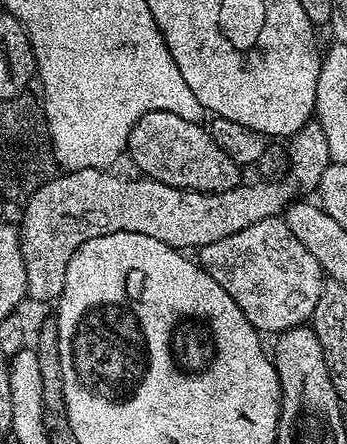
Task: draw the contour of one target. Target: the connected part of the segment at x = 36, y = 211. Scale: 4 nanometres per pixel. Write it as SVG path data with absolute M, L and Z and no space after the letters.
M310 121L307 125L303 125L303 129L299 129L295 134L288 136L287 146L291 156L291 166L288 175L283 181L256 181L248 187L242 185L233 187L229 191L188 191L187 189L178 189L171 185L163 185L154 179L146 179L144 177L136 177L137 179L124 179L123 176L117 175L113 171L101 172L99 169L83 169L82 171L66 170L65 175L58 174L56 177L49 179L44 185L44 191L41 191L37 198L33 199L32 206L29 207L28 219L25 219L25 236L21 240L21 252L23 253L23 265L27 269L27 289L29 290L28 298L35 301L43 301L52 304L63 293L63 281L67 281L67 265L71 265L71 257L75 253L75 249L79 249L79 245L83 245L87 241L91 241L91 237L103 237L107 233L147 233L147 237L155 237L155 241L163 241L167 245L178 249L189 249L185 247L194 247L200 249L211 245L211 241L223 241L223 237L231 237L231 233L239 233L243 229L247 229L247 225L255 225L264 219L278 218L284 212L290 203L298 198L300 191L316 192L319 181L323 177L323 169L327 169L331 162L331 149L327 149L327 136L323 133L323 129L316 121Z

